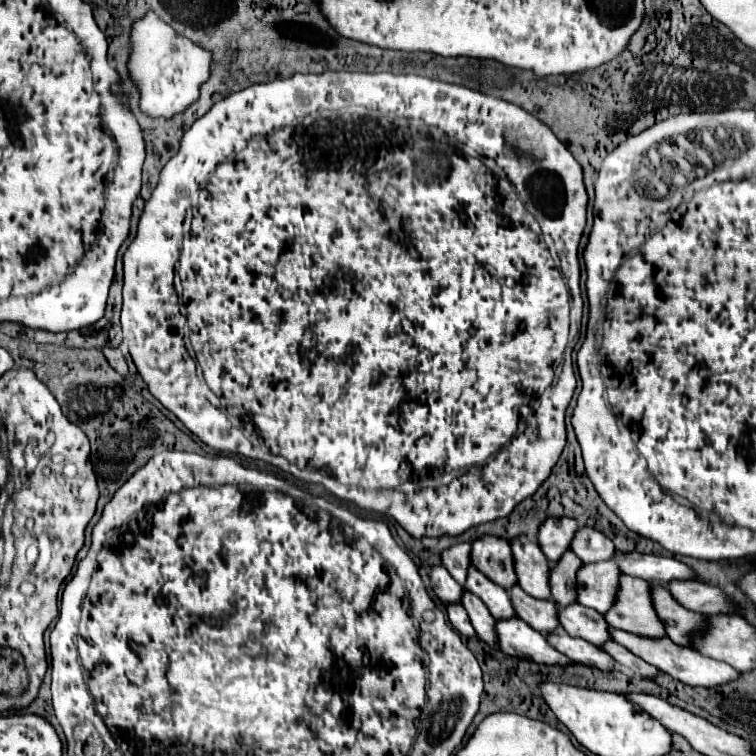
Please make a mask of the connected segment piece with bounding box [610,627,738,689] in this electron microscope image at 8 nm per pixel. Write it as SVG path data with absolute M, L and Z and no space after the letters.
M610 627L610 637L612 637L612 641L624 645L634 655L644 659L646 663L656 665L660 671L672 675L676 681L682 681L682 683L692 685L692 687L708 687L710 689L710 687L724 685L724 683L738 677L738 671L732 669L730 665L726 665L722 661L716 661L716 659L710 659L710 657L702 657L694 649L684 647L684 645L676 645L668 637L634 637L634 633L626 633L626 631L614 629L614 627Z

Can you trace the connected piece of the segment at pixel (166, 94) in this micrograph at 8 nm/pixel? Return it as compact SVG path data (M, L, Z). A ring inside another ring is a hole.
M154 11L132 23L128 73L140 93L140 111L152 119L174 119L200 99L200 87L212 77L212 51L192 43L166 25Z

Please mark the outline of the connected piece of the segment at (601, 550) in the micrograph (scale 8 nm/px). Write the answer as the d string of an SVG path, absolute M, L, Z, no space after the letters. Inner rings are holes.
M578 527L578 533L574 535L574 541L570 549L584 561L584 563L596 563L596 561L608 561L616 547L614 543L600 531L592 527Z

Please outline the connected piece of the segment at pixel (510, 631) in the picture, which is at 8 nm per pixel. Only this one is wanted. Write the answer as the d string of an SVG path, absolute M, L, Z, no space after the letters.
M520 617L498 619L494 625L494 631L498 637L498 647L506 655L524 657L524 659L544 663L544 665L572 663L568 657L558 653L554 647L550 647L548 641L544 639L544 635L534 631Z

